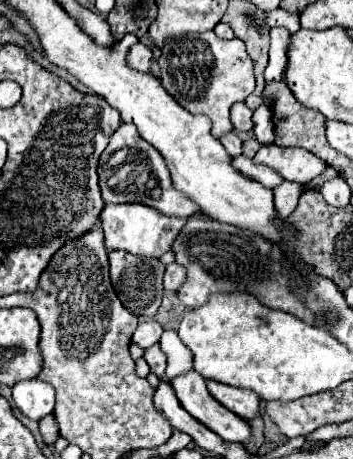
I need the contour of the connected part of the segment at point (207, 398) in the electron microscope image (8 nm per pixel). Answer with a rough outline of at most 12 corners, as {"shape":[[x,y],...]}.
{"shape":[[205,378],[171,380],[181,406],[229,442],[249,442],[251,426],[211,398]]}

